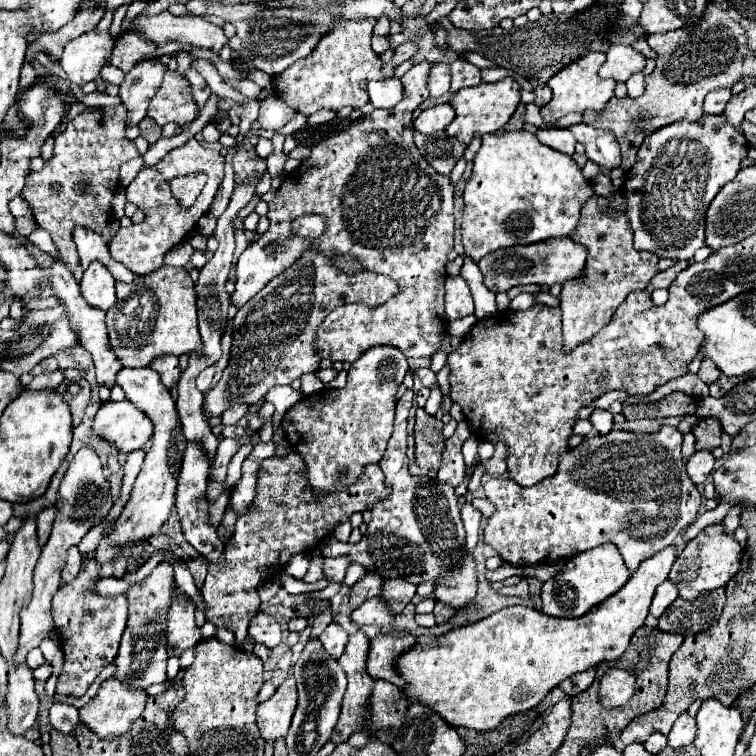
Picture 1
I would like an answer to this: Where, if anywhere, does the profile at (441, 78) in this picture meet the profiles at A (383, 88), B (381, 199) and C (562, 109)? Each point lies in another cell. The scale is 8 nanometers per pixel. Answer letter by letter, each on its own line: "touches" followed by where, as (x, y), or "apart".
A: apart
B: touches (426, 80)
C: apart

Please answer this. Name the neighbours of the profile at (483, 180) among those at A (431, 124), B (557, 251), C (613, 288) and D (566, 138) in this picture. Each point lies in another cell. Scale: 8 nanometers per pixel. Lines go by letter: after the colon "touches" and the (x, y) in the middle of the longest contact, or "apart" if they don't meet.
A: apart
B: touches (523, 244)
C: touches (580, 215)
D: touches (551, 147)

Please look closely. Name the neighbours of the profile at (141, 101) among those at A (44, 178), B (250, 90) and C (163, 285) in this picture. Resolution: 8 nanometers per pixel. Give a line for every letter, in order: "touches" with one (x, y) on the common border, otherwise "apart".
A: touches (126, 113)
B: apart
C: apart

